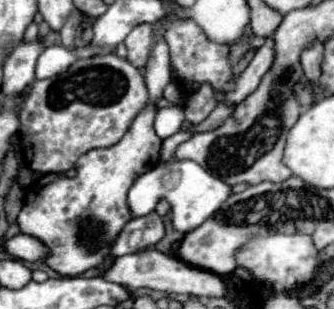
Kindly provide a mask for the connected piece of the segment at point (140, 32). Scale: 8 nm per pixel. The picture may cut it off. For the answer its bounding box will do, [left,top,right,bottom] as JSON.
[124,24,154,68]

